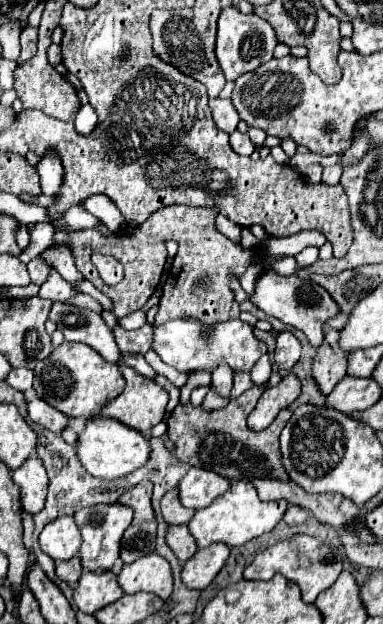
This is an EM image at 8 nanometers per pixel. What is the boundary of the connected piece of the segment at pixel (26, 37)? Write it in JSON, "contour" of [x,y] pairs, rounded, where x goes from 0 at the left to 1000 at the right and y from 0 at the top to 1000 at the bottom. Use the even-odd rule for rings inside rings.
{"contour":[[[70,43],[65,50],[55,50],[55,91],[44,101],[60,101],[81,88],[91,88],[91,72],[97,72],[97,46]]]}

